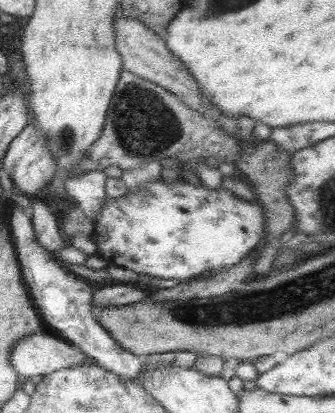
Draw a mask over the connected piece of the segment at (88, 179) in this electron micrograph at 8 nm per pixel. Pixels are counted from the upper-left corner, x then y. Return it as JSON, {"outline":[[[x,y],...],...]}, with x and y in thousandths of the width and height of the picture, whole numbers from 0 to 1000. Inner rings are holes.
{"outline":[[[257,414],[200,426],[188,443],[203,479],[218,494],[233,496],[239,513],[269,538],[278,538],[281,523],[299,513],[299,504],[316,489],[310,438],[307,414]]]}

